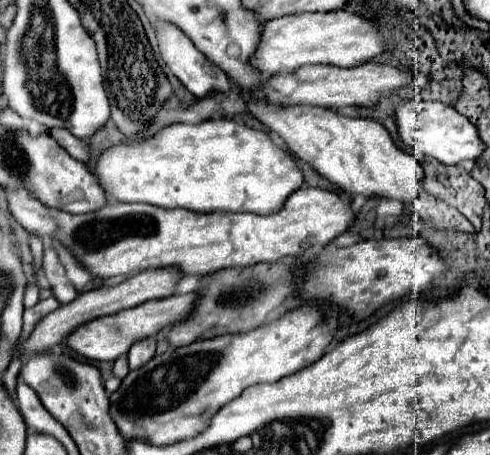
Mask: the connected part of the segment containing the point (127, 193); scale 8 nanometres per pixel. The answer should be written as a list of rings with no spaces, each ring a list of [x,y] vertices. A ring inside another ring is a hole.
[[[231,118],[203,120],[199,124],[171,124],[153,138],[137,144],[117,144],[101,154],[97,180],[105,192],[119,202],[145,202],[165,208],[187,208],[193,212],[253,212],[273,214],[281,204],[303,186],[305,176],[297,160],[275,146],[265,130],[253,130]]]

